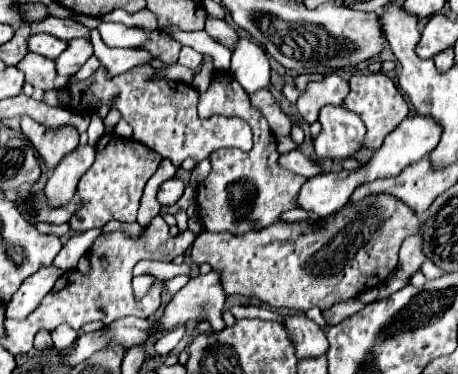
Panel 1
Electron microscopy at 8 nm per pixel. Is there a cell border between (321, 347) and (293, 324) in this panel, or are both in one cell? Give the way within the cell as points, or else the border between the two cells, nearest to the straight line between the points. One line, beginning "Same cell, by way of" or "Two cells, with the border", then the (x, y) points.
Same cell, by way of (306, 332)

